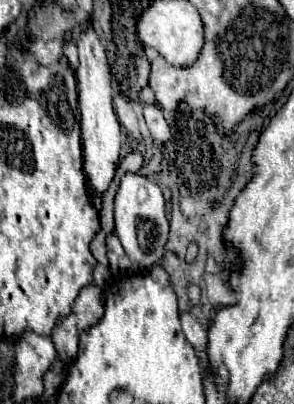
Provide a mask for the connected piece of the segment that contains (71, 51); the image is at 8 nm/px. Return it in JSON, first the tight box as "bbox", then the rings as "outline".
{"bbox":[63,42,79,71],"outline":[[[69,42],[63,46],[63,53],[68,58],[70,68],[76,71],[79,65],[78,50],[74,42]]]}

